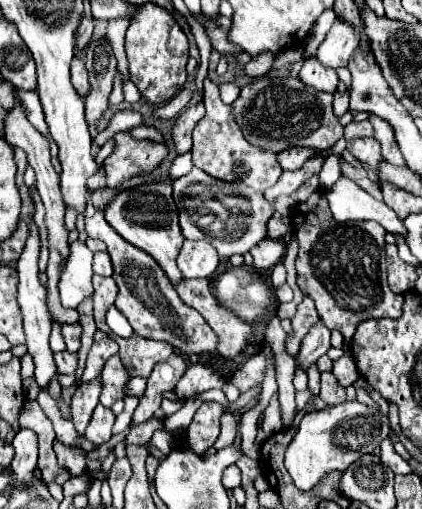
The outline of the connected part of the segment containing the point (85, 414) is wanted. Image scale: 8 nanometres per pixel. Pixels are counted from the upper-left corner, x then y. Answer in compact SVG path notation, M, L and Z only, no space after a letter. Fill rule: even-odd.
M100 374L92 382L76 386L76 394L72 396L70 408L72 408L72 422L80 434L84 434L84 430L90 422L90 416L98 404L98 398L100 398L100 390L102 390Z

